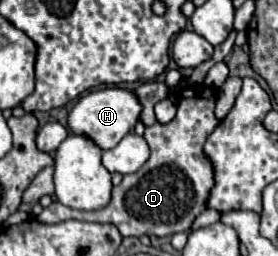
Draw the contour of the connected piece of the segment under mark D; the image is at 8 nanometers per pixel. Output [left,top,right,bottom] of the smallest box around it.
[39,84,217,236]

